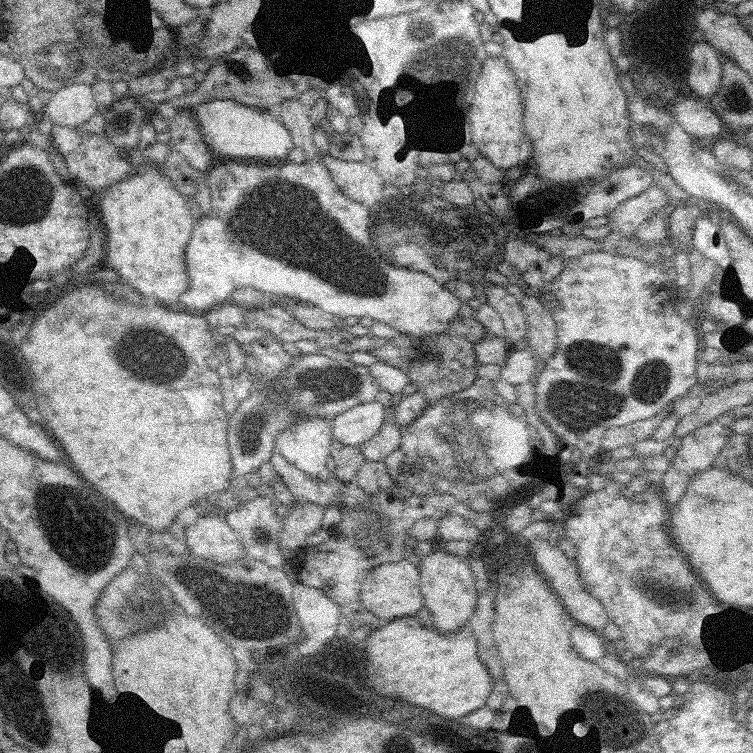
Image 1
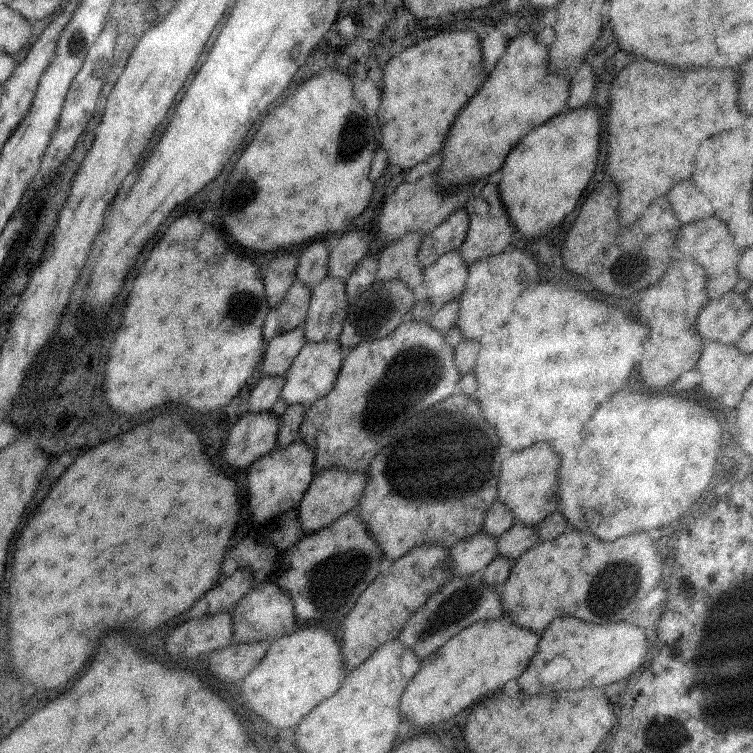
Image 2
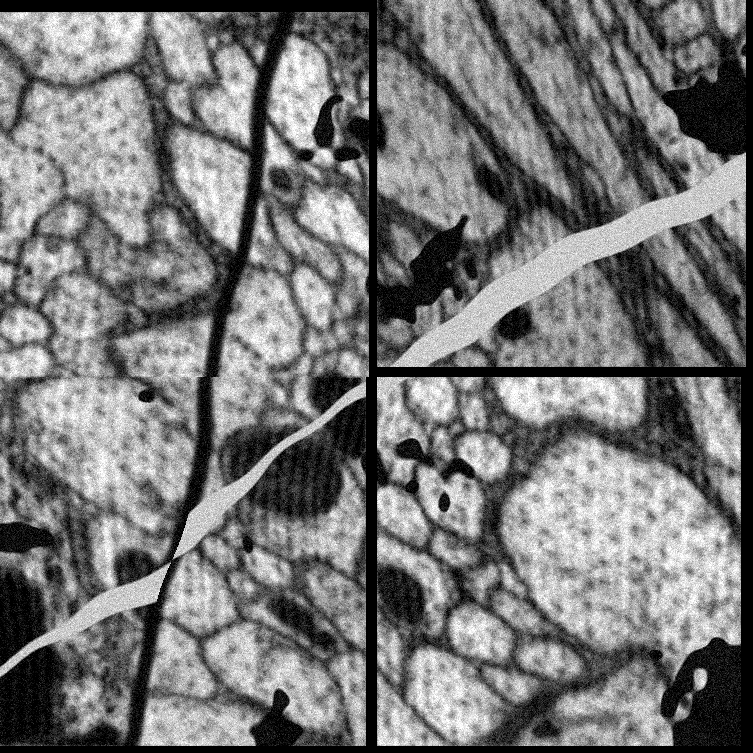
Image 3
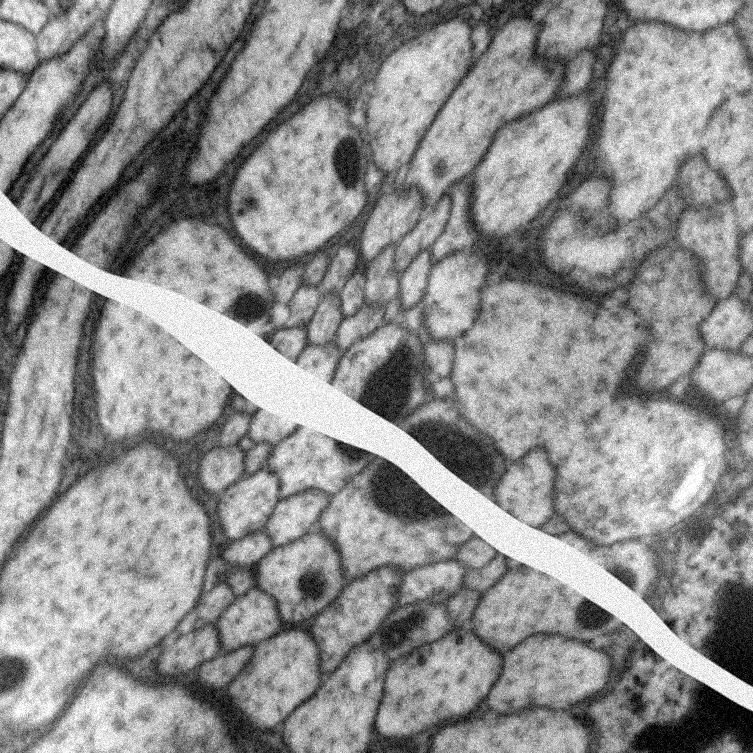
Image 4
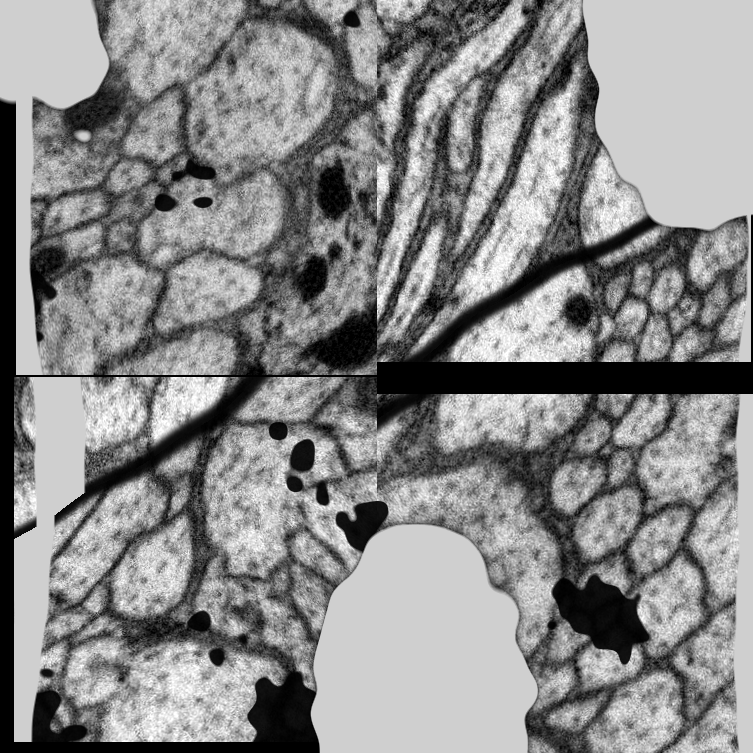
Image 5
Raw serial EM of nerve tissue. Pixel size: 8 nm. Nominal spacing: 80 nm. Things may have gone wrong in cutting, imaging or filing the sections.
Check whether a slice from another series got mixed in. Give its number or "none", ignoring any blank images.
1

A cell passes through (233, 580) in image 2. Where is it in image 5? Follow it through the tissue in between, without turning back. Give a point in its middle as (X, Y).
(569, 637)

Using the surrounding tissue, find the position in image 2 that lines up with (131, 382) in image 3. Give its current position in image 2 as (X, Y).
(614, 401)

